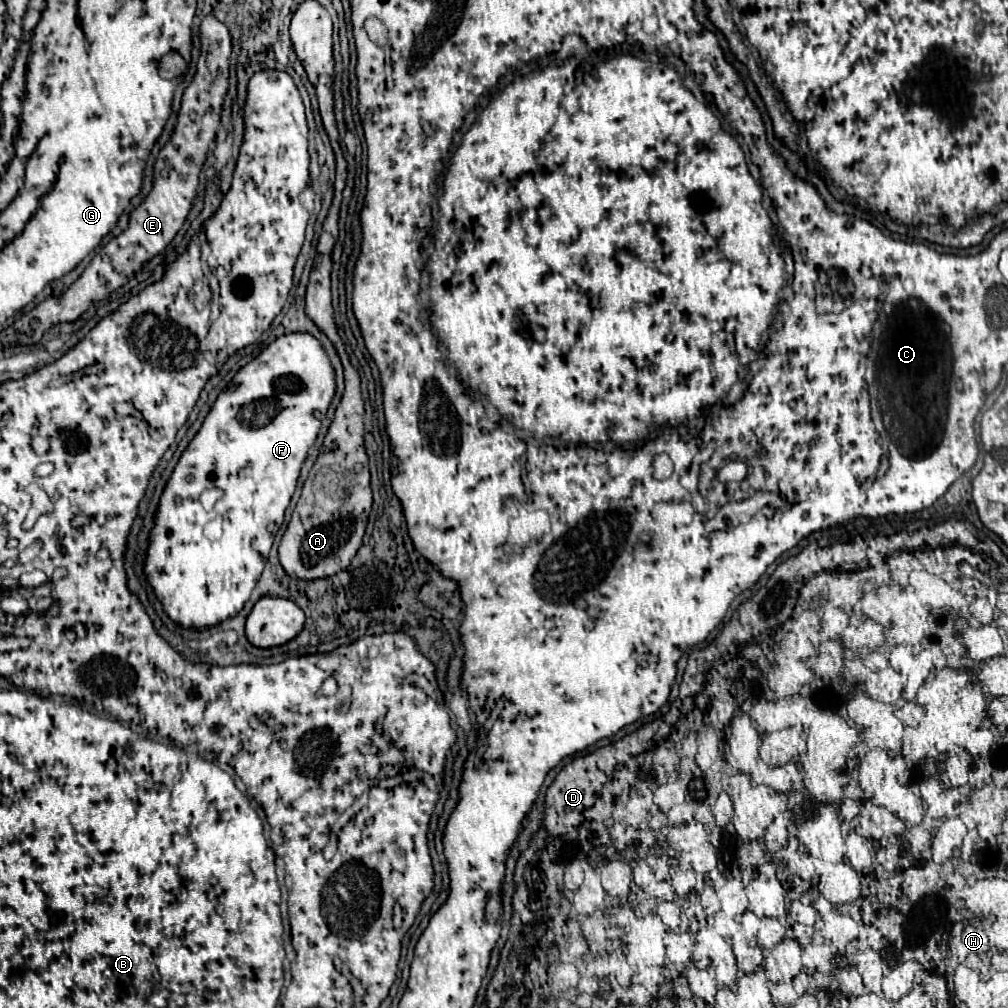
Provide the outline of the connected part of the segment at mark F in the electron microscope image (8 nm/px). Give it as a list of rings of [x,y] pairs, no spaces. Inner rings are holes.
[[[288,333],[278,337],[254,361],[242,367],[228,389],[220,393],[200,431],[182,453],[160,497],[156,525],[150,537],[144,571],[170,619],[184,627],[204,629],[234,617],[250,599],[264,569],[264,559],[270,553],[274,533],[284,523],[284,511],[296,491],[308,449],[318,437],[322,417],[326,415],[334,393],[334,367],[322,343],[310,333]],[[214,487],[224,489],[224,495],[216,501],[210,513],[204,513],[198,495],[204,489]],[[176,497],[180,497],[182,503],[176,503]],[[218,515],[222,515],[224,533],[218,541],[212,541],[204,535],[204,525]]]

